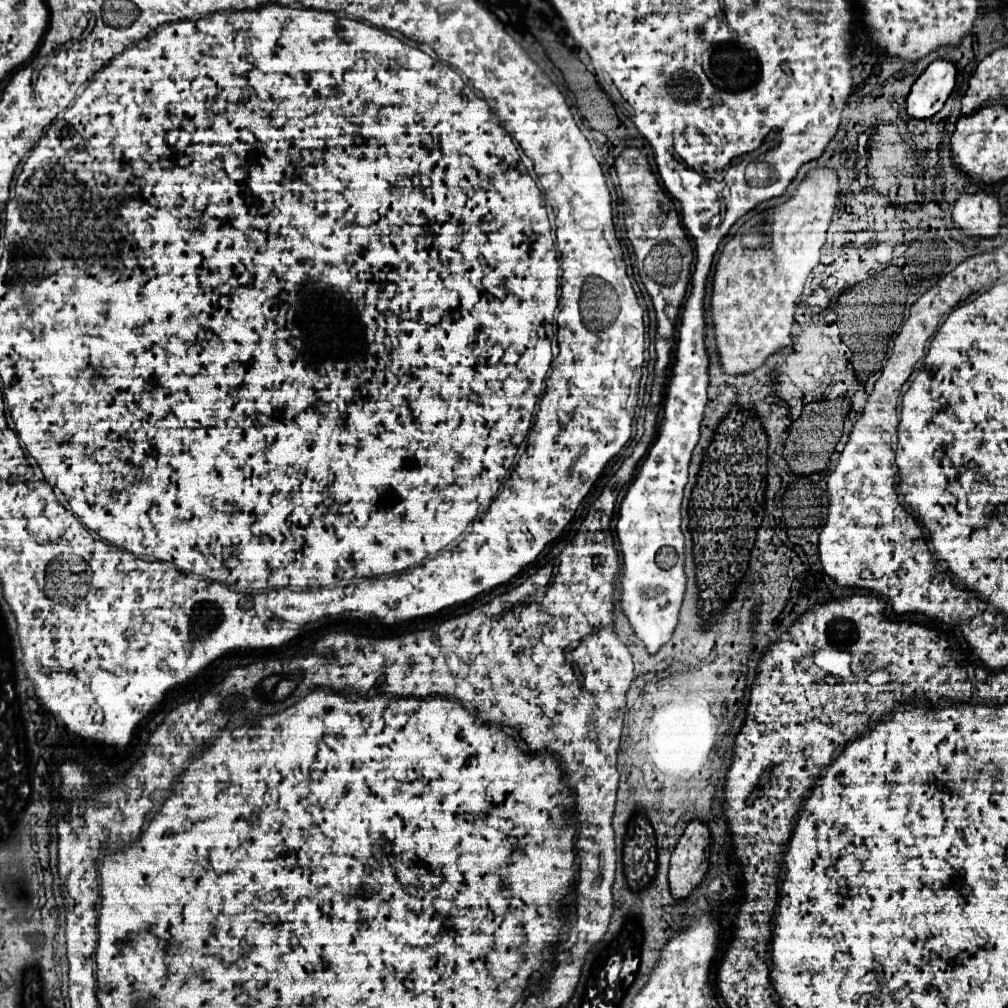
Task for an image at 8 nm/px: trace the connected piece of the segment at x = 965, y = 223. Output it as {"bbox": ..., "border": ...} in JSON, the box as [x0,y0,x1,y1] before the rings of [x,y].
{"bbox":[953,191,1001,237],"border":[[[985,191],[975,195],[961,195],[953,207],[953,225],[967,237],[997,237],[1001,227],[1001,211],[997,199]]]}

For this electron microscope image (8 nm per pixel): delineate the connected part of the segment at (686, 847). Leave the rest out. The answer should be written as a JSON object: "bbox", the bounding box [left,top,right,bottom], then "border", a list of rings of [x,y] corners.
{"bbox":[669,819,711,901],"border":[[[699,819],[691,821],[671,855],[669,889],[677,901],[685,901],[689,893],[703,881],[709,869],[711,837],[707,825]]]}

